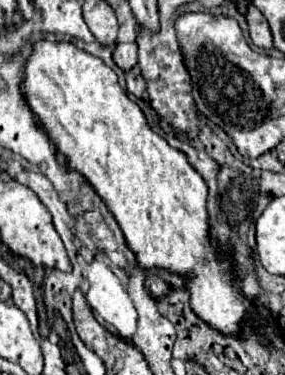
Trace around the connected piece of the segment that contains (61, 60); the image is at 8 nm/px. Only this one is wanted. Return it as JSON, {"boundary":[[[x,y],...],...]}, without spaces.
{"boundary":[[[39,41],[33,45],[33,55],[25,65],[23,89],[39,125],[47,131],[57,151],[65,155],[67,163],[73,169],[81,171],[103,197],[109,211],[117,219],[127,239],[127,245],[133,249],[143,269],[163,267],[177,275],[185,275],[193,311],[225,335],[237,335],[245,321],[263,321],[261,313],[253,307],[253,303],[247,301],[243,293],[235,287],[235,275],[229,271],[231,263],[225,259],[225,253],[221,249],[213,251],[211,247],[207,231],[209,225],[205,207],[205,181],[187,163],[187,157],[181,151],[173,149],[161,135],[151,131],[139,105],[131,101],[127,93],[119,87],[113,69],[109,69],[99,57],[89,55],[71,43]]]}

